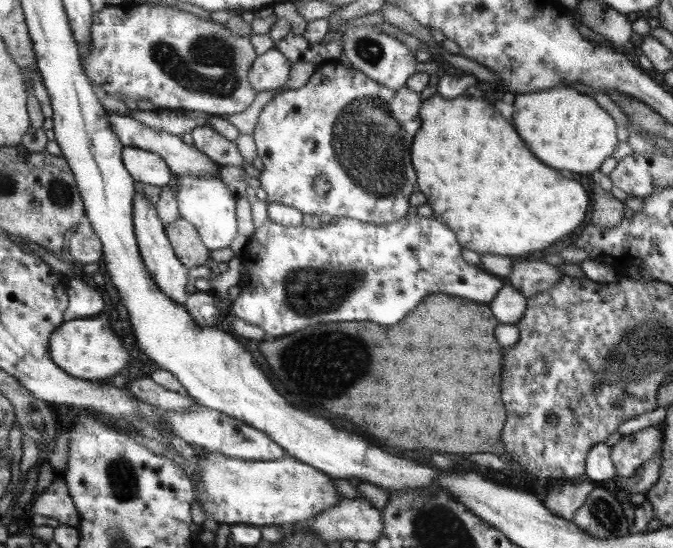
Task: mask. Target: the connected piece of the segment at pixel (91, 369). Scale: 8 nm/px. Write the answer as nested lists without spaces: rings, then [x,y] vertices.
[[[108,316],[81,318],[66,321],[50,336],[49,349],[53,361],[64,372],[77,379],[102,382],[102,378],[112,378],[130,362],[130,354],[120,336],[112,330]]]

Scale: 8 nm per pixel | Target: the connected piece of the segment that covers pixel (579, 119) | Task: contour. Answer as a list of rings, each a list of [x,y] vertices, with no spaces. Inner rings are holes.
[[[571,87],[516,95],[514,122],[518,134],[526,140],[526,144],[530,144],[530,152],[534,152],[534,156],[542,156],[550,168],[570,170],[578,177],[596,172],[608,156],[612,157],[618,144],[614,118],[590,96]]]

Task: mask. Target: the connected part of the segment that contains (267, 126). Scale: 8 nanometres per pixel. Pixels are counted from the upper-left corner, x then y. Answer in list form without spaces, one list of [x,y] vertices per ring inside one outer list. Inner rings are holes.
[[[340,61],[325,62],[318,66],[317,70],[312,74],[310,81],[302,88],[286,90],[270,99],[270,102],[264,106],[259,117],[256,129],[252,133],[257,148],[257,156],[262,159],[264,169],[260,171],[257,179],[260,180],[261,188],[266,191],[268,195],[268,203],[280,203],[290,205],[292,208],[297,208],[304,215],[318,215],[330,214],[334,219],[351,218],[359,221],[366,221],[366,223],[391,223],[399,221],[406,216],[408,212],[408,198],[415,192],[416,188],[416,170],[410,162],[410,150],[412,150],[416,132],[420,128],[420,112],[421,107],[424,106],[424,98],[418,92],[413,92],[407,87],[393,90],[387,88],[385,85],[379,84],[371,77],[365,76],[360,70],[356,68],[342,66]],[[316,178],[326,178],[330,182],[330,190],[325,196],[318,196],[314,192],[314,180]]]

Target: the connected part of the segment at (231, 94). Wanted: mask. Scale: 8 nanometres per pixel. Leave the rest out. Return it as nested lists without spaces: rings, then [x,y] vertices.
[[[126,2],[106,4],[99,12],[93,12],[92,20],[92,44],[82,58],[86,76],[99,95],[117,96],[125,104],[128,99],[146,99],[158,109],[198,111],[222,117],[241,114],[257,99],[257,90],[248,84],[248,56],[256,52],[255,46],[249,37],[234,34],[218,22],[174,6]]]

